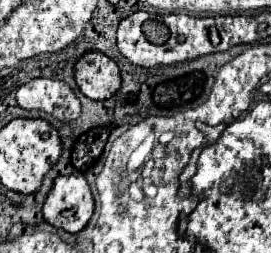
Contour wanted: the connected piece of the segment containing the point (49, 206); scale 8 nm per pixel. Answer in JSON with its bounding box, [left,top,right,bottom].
[42,176,94,232]

